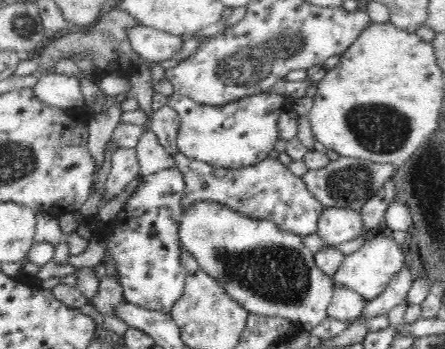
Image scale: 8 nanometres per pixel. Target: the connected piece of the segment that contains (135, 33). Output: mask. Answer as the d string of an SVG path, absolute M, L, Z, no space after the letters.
M141 24L128 29L128 37L132 50L144 61L163 62L172 60L181 51L184 41L180 36L142 26Z

